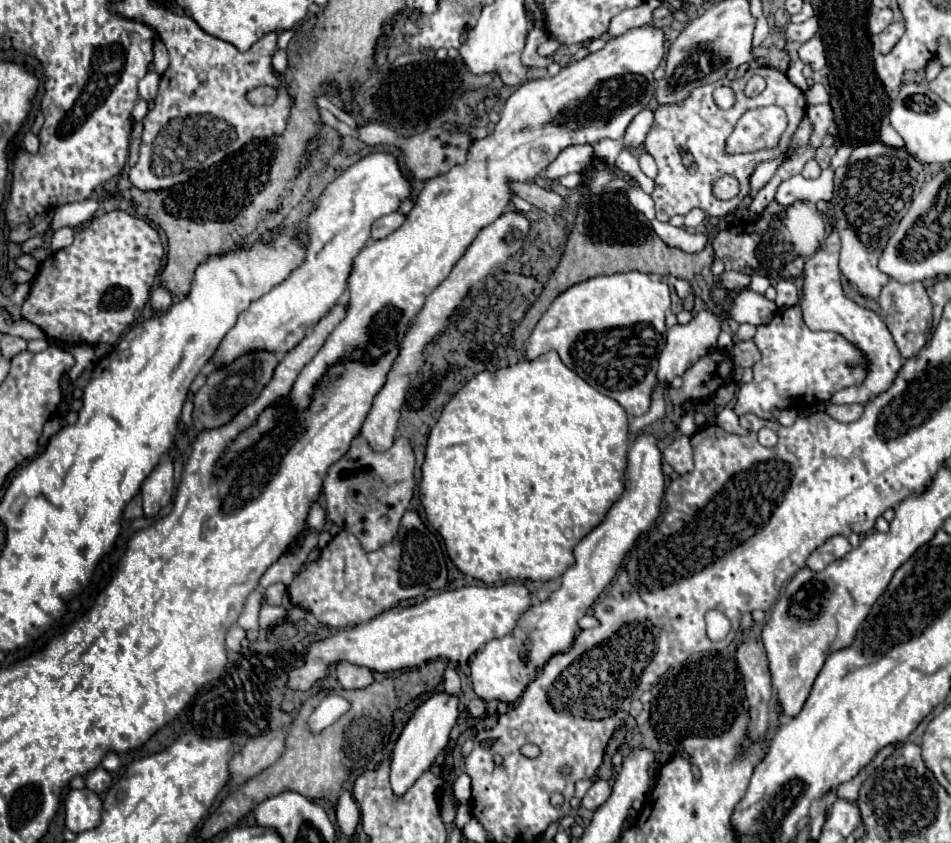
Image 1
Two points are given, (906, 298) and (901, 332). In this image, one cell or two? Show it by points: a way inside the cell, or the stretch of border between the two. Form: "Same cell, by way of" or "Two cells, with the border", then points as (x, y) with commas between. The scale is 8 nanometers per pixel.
Same cell, by way of (902, 327)

